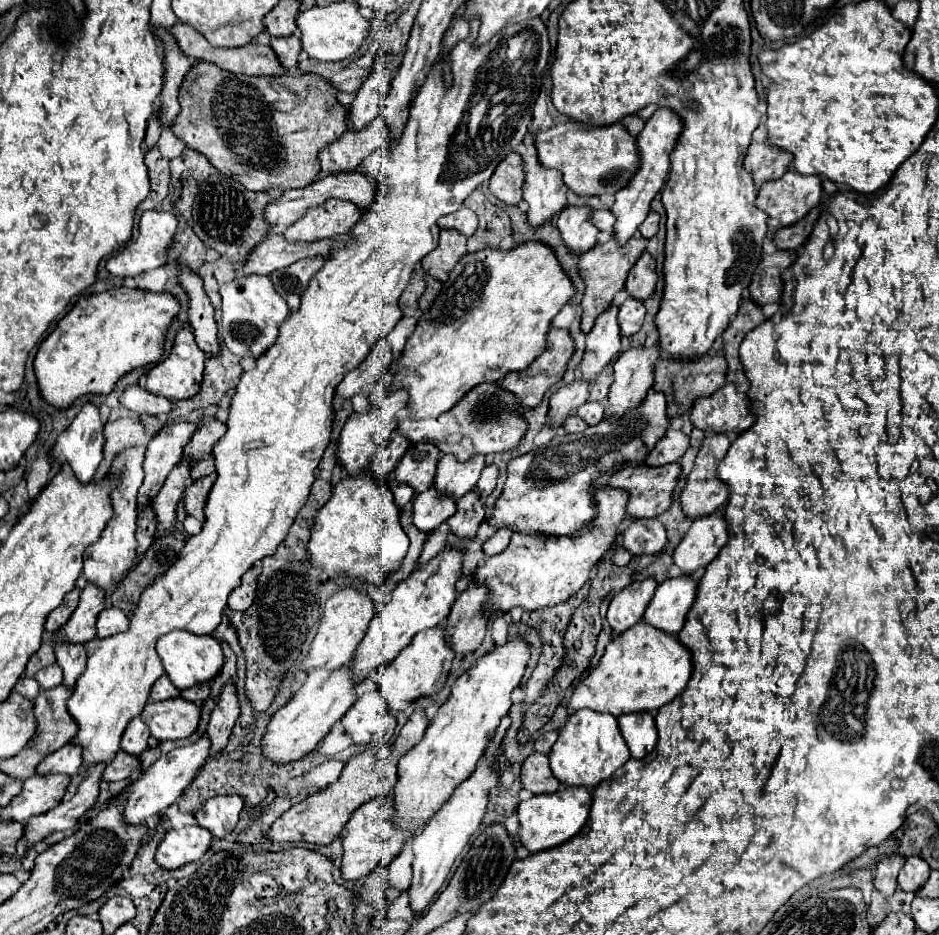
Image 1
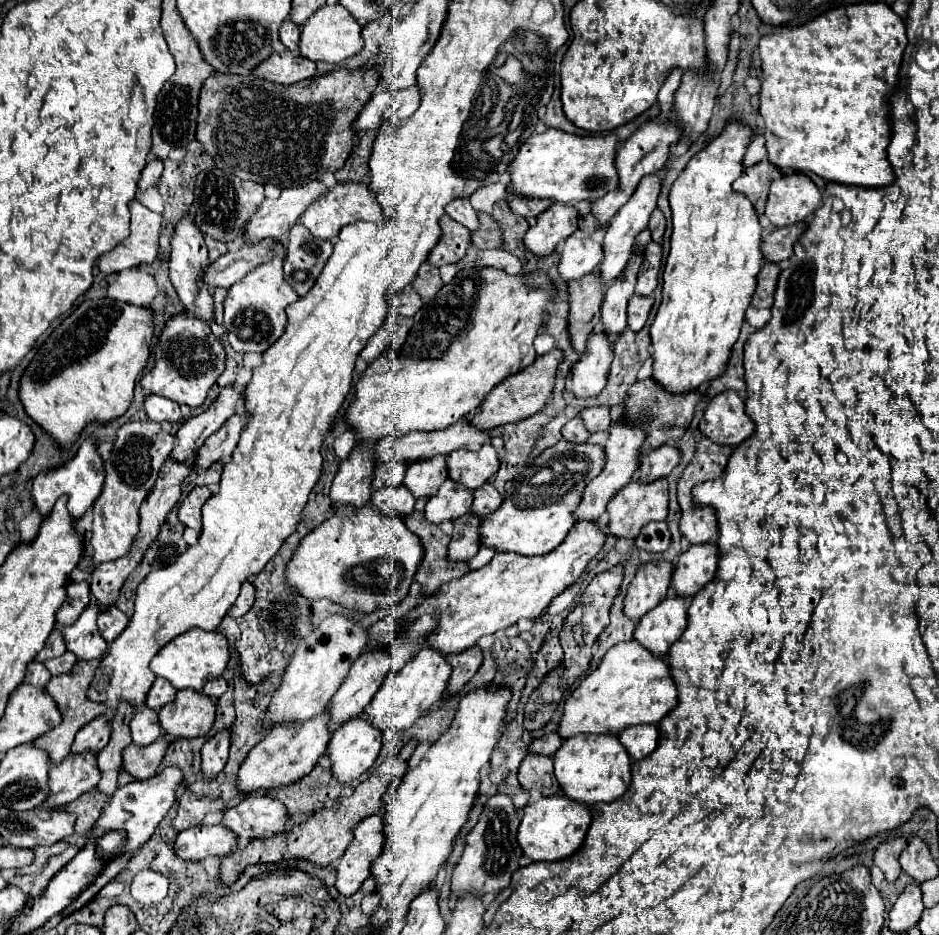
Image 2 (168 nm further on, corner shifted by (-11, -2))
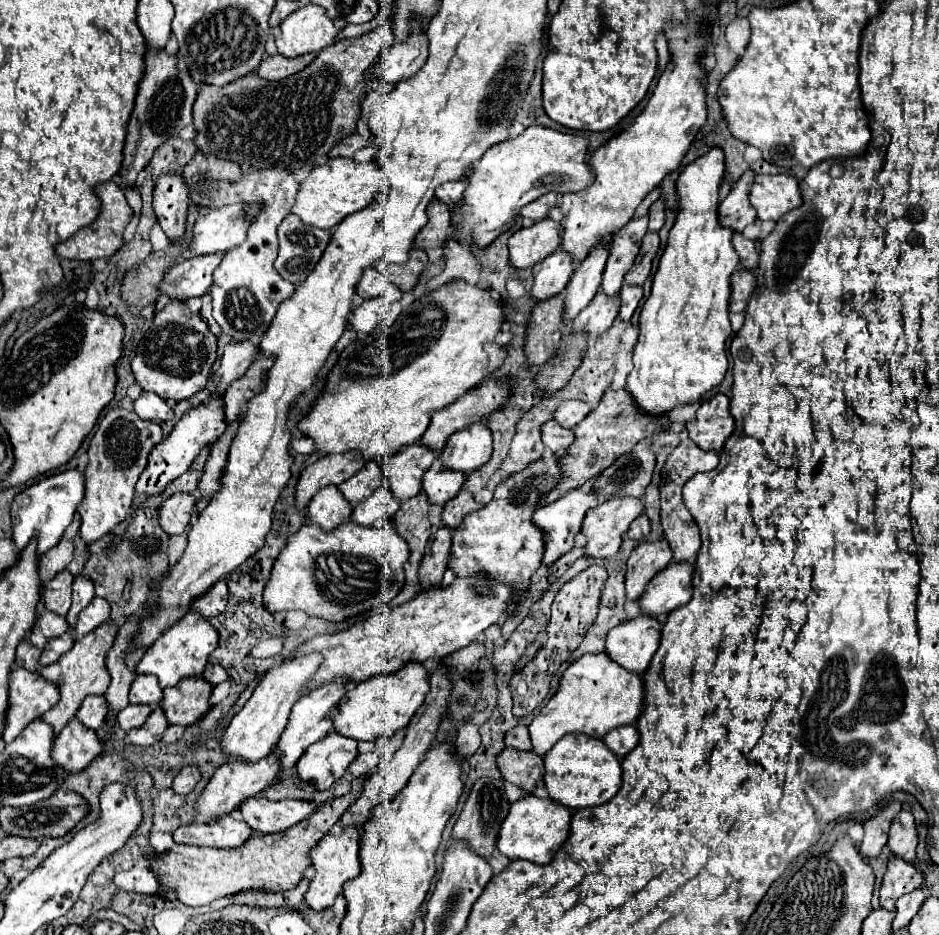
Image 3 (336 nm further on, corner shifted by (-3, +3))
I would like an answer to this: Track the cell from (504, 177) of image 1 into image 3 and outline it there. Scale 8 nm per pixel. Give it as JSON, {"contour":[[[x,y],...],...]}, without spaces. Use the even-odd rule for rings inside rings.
{"contour":[[[548,192],[548,194],[544,194],[544,196],[536,198],[536,202],[530,202],[528,206],[524,206],[524,208],[520,210],[520,216],[530,218],[530,220],[540,220],[540,218],[546,218],[548,210],[550,210],[554,204],[556,204],[556,194]]]}

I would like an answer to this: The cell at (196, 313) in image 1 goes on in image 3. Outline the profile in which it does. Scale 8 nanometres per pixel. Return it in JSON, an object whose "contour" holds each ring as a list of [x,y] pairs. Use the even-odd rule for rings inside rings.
{"contour":[[[172,174],[172,176],[160,176],[156,188],[154,188],[154,212],[158,216],[160,228],[168,236],[168,240],[180,242],[186,234],[186,216],[188,216],[188,206],[190,206],[190,188],[184,184],[182,174]]]}

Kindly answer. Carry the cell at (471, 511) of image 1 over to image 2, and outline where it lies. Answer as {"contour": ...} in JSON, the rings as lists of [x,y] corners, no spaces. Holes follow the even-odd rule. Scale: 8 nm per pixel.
{"contour":[[[468,513],[462,519],[456,519],[456,523],[452,525],[454,529],[452,529],[450,545],[448,545],[448,559],[470,561],[480,549],[480,535],[478,535],[480,519]]]}

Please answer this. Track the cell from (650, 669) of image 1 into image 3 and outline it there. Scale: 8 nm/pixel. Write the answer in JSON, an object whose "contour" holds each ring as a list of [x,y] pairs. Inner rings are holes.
{"contour":[[[584,654],[562,674],[560,688],[552,700],[534,716],[530,728],[532,752],[544,756],[562,736],[582,732],[592,738],[604,738],[606,732],[624,724],[636,724],[646,708],[642,674],[624,670],[608,654]]]}

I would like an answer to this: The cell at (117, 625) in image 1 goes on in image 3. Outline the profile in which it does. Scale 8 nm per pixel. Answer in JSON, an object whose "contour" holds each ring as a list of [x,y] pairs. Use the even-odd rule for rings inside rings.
{"contour":[[[94,598],[86,610],[80,612],[78,624],[76,624],[76,638],[82,638],[86,634],[90,634],[92,630],[96,630],[98,626],[110,622],[110,604],[104,598]]]}

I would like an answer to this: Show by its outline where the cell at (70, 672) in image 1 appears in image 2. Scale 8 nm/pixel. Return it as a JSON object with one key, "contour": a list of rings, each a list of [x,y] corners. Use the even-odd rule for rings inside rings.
{"contour":[[[90,603],[74,625],[64,627],[66,647],[68,651],[76,653],[78,659],[98,659],[106,653],[108,645],[98,635],[98,627],[96,627],[98,613],[100,613],[98,605]]]}

